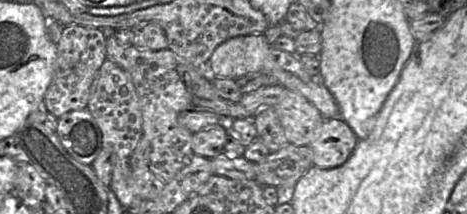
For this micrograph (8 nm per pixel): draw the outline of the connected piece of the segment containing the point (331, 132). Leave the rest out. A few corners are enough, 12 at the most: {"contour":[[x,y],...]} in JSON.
{"contour":[[341,117],[309,145],[313,165],[342,166],[358,141]]}

